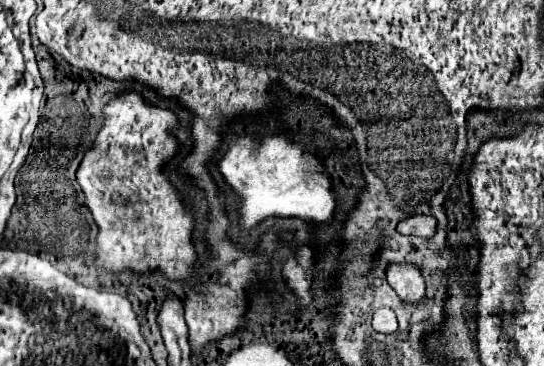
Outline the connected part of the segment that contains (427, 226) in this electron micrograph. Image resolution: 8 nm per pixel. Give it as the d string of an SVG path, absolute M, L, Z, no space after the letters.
M409 215L399 221L397 231L421 235L421 237L431 237L435 233L435 219L431 219L431 215Z

